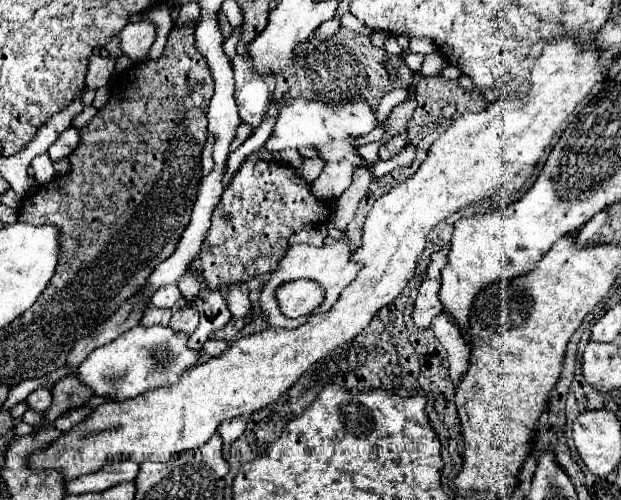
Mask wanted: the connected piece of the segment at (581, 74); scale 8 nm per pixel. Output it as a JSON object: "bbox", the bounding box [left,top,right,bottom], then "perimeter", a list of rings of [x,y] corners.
{"bbox":[27,37,603,481],"perimeter":[[[557,37],[553,43],[545,45],[543,55],[537,59],[531,71],[531,91],[527,97],[521,99],[517,95],[505,95],[487,109],[479,113],[463,113],[457,121],[453,121],[453,125],[431,145],[429,155],[417,169],[417,173],[411,175],[407,181],[395,185],[389,193],[375,201],[363,225],[361,247],[351,255],[351,261],[363,263],[363,267],[357,277],[341,291],[339,299],[329,311],[313,313],[305,325],[291,331],[265,329],[261,333],[237,339],[223,355],[211,357],[203,365],[185,371],[179,383],[175,383],[173,387],[151,389],[123,403],[109,401],[99,405],[85,421],[69,429],[53,443],[31,453],[27,465],[31,465],[31,469],[57,469],[63,473],[65,481],[73,481],[75,477],[95,473],[95,469],[107,465],[107,461],[111,461],[111,451],[119,451],[119,455],[125,455],[129,451],[129,457],[135,455],[135,463],[171,461],[181,451],[205,445],[223,421],[235,417],[247,419],[251,413],[275,403],[305,373],[305,369],[309,369],[317,359],[325,357],[341,343],[357,337],[381,307],[393,303],[393,299],[405,289],[407,281],[413,277],[417,259],[425,249],[425,237],[439,221],[447,219],[451,213],[463,207],[481,205],[483,199],[507,195],[523,187],[543,151],[549,147],[555,135],[559,132],[562,134],[572,121],[578,105],[593,99],[589,95],[595,83],[603,79],[603,73],[597,67],[597,59],[599,53],[589,43],[577,47],[571,39],[565,41]]]}

